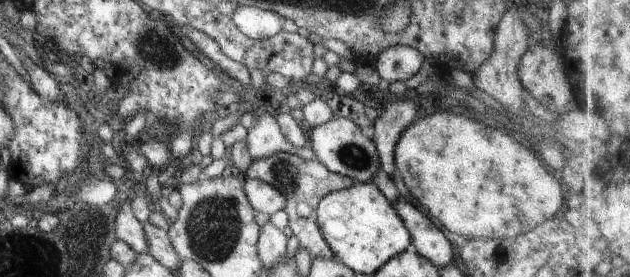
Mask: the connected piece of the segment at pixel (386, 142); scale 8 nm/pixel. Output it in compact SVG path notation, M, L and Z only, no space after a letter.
M408 98L386 103L374 121L373 141L376 143L381 167L390 179L393 179L396 171L396 163L394 163L396 143L402 131L408 129L414 121L417 121L415 103Z

